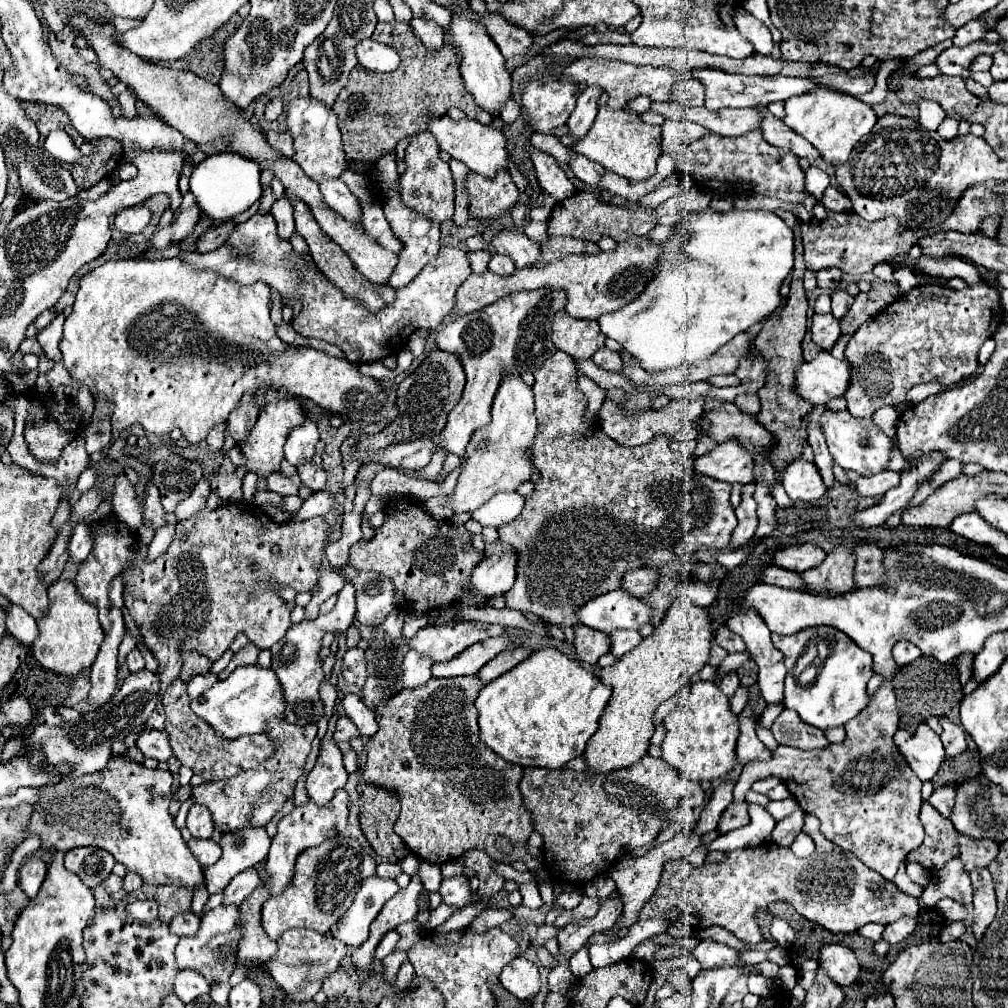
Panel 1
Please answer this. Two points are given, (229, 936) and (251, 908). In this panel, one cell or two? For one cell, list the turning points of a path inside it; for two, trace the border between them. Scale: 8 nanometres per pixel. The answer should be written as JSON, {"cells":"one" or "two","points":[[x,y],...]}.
{"cells":"two","points":[[233,987],[229,982],[229,978],[236,968],[238,959],[237,954],[240,940],[240,930],[238,927],[240,920],[239,907]]}

